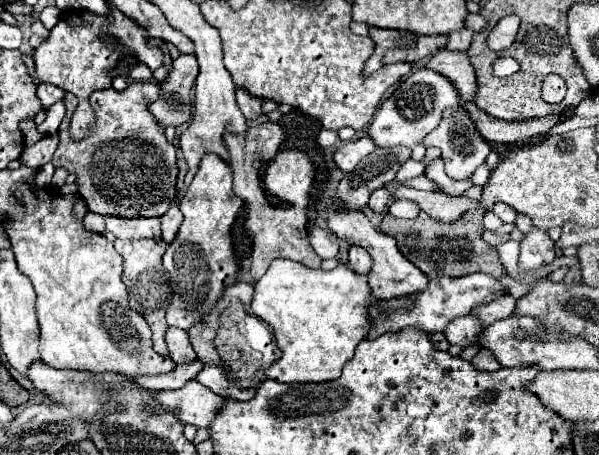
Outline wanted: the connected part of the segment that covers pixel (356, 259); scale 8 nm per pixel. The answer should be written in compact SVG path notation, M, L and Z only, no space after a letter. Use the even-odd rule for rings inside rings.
M351 246L349 248L349 264L351 264L351 270L357 272L357 276L367 276L369 268L373 266L373 260L365 248Z

